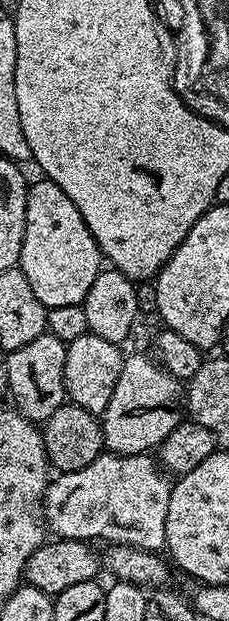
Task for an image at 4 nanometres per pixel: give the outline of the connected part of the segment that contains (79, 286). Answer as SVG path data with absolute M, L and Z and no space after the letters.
M42 177L39 180L39 183L31 182L28 187L24 241L18 266L22 268L24 277L28 277L32 293L40 297L47 309L80 305L88 289L92 289L92 281L96 281L98 272L103 270L104 256L68 193L64 193L64 189L51 179Z

